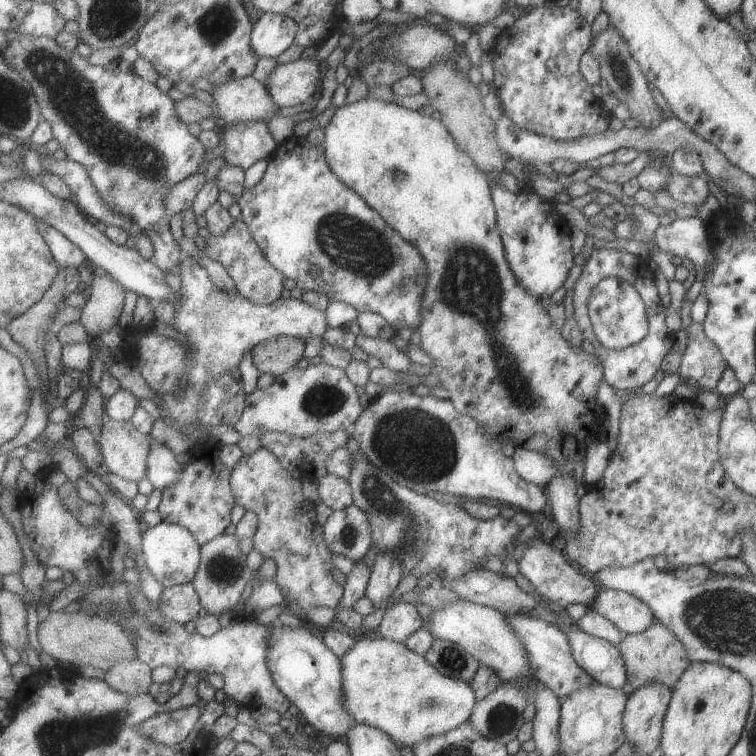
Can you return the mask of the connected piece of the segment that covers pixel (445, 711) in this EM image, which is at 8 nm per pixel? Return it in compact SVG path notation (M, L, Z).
M383 637L361 638L341 658L344 706L357 723L377 727L400 748L413 748L426 738L445 734L468 720L476 698L470 683L439 674L425 659L403 643Z

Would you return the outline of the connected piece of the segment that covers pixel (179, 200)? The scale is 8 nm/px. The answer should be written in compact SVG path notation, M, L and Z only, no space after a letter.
M204 171L195 173L192 177L175 185L166 198L168 213L173 216L177 212L183 213L187 209L191 209L197 195L205 188L207 181L207 174Z

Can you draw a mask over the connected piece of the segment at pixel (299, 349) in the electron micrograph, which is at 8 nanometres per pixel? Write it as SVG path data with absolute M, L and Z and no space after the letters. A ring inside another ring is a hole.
M279 335L260 342L251 355L257 368L275 377L285 374L299 364L306 356L306 340L291 335Z

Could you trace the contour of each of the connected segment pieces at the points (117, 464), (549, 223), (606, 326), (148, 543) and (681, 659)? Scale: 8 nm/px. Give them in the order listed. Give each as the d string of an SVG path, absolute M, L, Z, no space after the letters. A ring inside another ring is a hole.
M107 418L97 442L109 472L137 484L148 476L148 456L152 450L150 435L143 434L133 421Z
M493 186L490 193L507 266L523 290L537 300L550 297L557 288L563 286L567 272L573 266L573 229L557 213L553 201L536 195L531 189L515 194L503 186Z
M608 276L597 282L587 297L586 307L593 334L605 348L622 349L638 343L647 334L646 308L639 293L634 286L615 276Z
M163 520L157 526L146 528L143 533L144 549L142 551L148 560L148 568L161 581L161 584L169 588L194 582L197 571L200 569L202 545L188 528Z
M659 622L651 623L640 633L623 635L616 647L620 650L626 668L626 677L633 690L649 682L661 683L672 690L681 673L689 666L686 650L678 638Z

